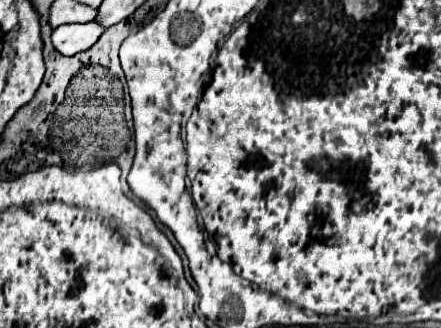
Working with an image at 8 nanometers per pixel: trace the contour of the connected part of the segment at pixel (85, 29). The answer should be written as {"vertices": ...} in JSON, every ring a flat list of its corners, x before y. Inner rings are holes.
{"vertices":[[98,22,66,24,66,26,54,28,52,44,64,56,74,56,78,52,84,52,84,50,92,48,104,32,106,32,106,28,100,26]]}

